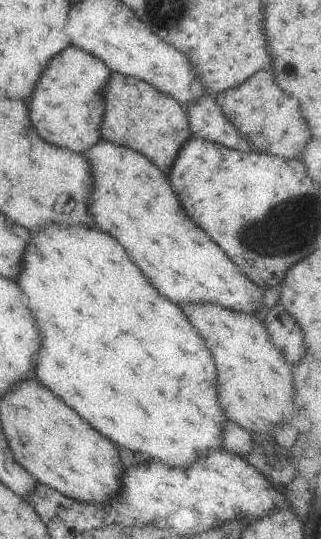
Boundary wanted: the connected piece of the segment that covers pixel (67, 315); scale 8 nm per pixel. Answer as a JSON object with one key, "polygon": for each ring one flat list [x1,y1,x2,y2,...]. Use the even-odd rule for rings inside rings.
{"polygon":[[45,225,39,231,31,233,31,243,23,251,17,285,21,291,29,297,29,309,33,311,41,335,41,347,35,355,35,375,41,377,41,383,51,389,57,397,61,397,69,407,73,407,91,427,95,427,101,435,115,441,121,449,137,449,149,457,157,457,167,465,179,465,181,469,193,465,197,459,205,457,209,451,223,449,221,439,221,423,225,419,219,403,217,403,217,369,213,363,213,357,209,349,203,345,203,339,193,329,193,325,183,315,181,307,177,303,171,303,159,291,147,281,147,277,137,269,137,265,129,259,125,249,107,233,101,229,91,229,83,225]]}

